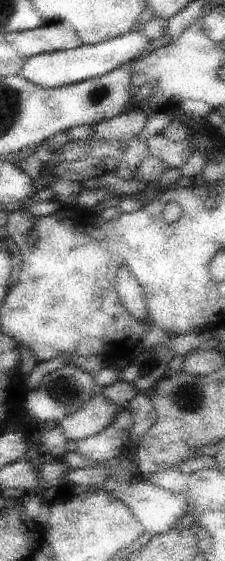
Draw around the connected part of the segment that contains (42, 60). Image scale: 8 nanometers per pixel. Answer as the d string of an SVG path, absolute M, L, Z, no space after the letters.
M131 30L122 36L110 39L106 42L96 45L82 45L80 48L72 50L54 51L40 53L29 58L24 63L22 70L19 72L28 82L41 86L42 88L56 88L84 82L91 78L104 76L122 64L126 64L134 58L138 58L148 46L150 38L144 34L143 30Z

